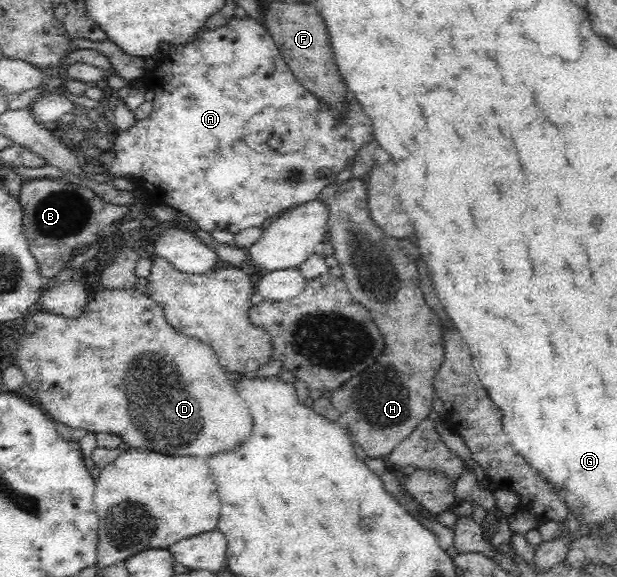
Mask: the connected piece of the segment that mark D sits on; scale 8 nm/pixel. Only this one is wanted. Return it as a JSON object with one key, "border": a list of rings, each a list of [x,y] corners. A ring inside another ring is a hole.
{"border":[[[114,288],[112,290],[103,290],[102,293],[96,295],[96,299],[85,307],[84,313],[78,317],[69,319],[53,313],[38,313],[36,319],[38,331],[34,335],[24,335],[24,325],[20,325],[16,329],[16,335],[22,335],[20,347],[16,351],[16,365],[24,373],[26,377],[27,387],[30,387],[31,397],[38,402],[40,407],[59,425],[68,428],[80,427],[86,431],[97,433],[112,433],[119,435],[121,441],[128,443],[132,448],[144,448],[145,450],[162,454],[165,456],[194,456],[197,458],[208,457],[212,455],[212,451],[220,451],[220,447],[228,449],[236,449],[240,443],[244,443],[244,439],[248,439],[248,435],[252,433],[253,417],[248,410],[247,403],[240,397],[229,375],[223,371],[215,352],[206,344],[201,343],[194,336],[179,335],[175,329],[168,324],[165,312],[155,301],[146,297],[145,293],[134,293],[133,289]]]}

